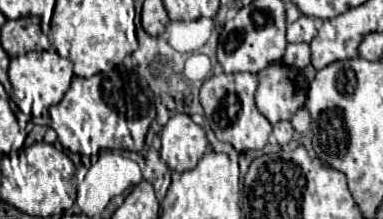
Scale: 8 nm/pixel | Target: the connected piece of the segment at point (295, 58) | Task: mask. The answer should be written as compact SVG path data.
M289 43L287 51L283 55L283 61L287 67L303 71L311 63L311 49L307 43Z

